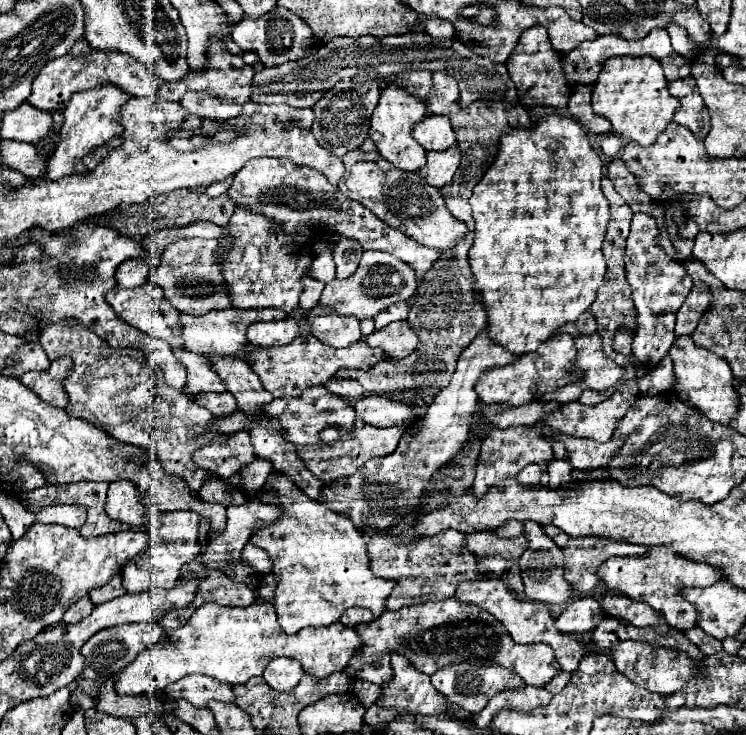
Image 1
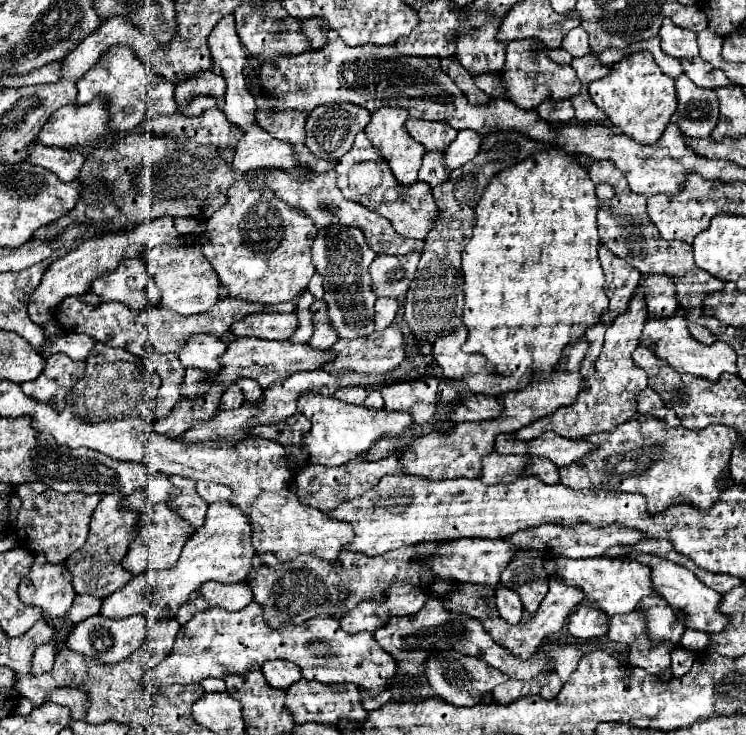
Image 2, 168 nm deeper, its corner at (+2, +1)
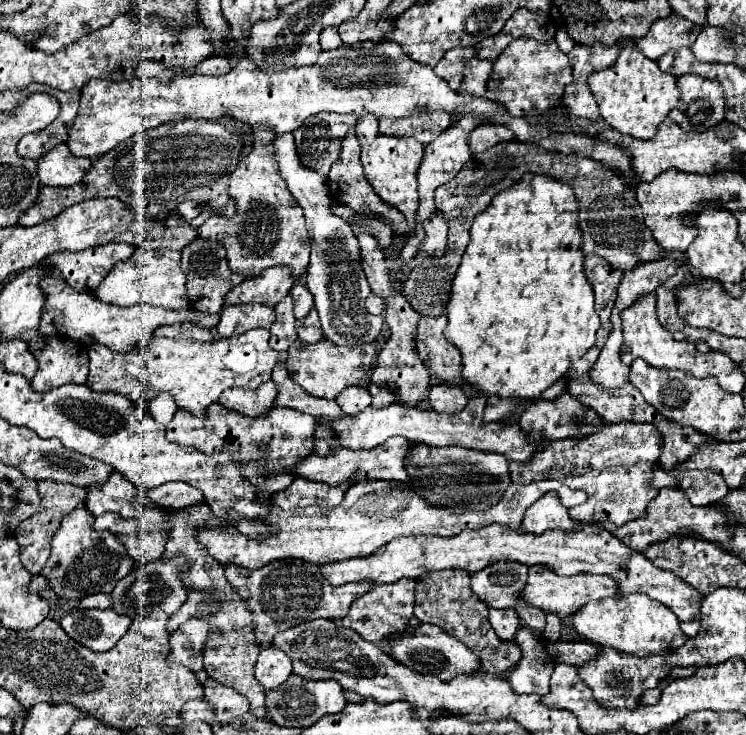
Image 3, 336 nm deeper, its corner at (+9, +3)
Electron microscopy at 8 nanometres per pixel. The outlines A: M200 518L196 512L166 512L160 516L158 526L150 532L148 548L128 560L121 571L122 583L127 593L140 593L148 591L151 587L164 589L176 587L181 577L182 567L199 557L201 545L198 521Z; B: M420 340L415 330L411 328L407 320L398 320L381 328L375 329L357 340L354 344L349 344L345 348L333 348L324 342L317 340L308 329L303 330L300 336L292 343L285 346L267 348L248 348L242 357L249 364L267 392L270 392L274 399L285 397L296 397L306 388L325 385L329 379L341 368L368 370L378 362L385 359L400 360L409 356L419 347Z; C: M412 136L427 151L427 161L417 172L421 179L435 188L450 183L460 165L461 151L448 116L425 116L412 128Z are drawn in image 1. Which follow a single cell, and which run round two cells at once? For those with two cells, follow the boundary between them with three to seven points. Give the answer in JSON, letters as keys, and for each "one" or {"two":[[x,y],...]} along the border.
{"A":"one","B":{"two":[[362,339],[371,347],[377,347],[386,358]]},"C":{"two":[[456,145],[451,145],[442,151],[427,151]]}}

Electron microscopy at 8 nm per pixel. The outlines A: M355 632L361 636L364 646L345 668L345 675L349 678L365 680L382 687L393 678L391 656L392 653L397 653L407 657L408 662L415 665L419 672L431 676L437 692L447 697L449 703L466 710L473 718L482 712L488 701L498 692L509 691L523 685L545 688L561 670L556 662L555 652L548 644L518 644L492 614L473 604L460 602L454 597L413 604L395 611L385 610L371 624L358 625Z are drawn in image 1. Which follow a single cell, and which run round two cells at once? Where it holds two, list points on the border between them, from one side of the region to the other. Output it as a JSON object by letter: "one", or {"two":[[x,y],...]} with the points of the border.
{"A":{"two":[[432,676],[440,667],[447,666],[450,663],[499,664],[513,670],[524,684]]}}

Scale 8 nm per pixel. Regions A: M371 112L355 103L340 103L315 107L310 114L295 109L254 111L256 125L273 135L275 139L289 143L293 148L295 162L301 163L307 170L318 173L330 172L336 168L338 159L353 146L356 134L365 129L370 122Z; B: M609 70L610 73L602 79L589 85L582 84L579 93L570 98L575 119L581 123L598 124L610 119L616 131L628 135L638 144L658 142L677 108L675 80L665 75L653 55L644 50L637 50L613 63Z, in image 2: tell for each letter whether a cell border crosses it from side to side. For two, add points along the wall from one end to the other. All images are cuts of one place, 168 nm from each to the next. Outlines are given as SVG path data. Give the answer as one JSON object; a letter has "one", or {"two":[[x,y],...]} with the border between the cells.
{"A":{"two":[[309,114],[305,118],[304,125],[305,144],[320,158],[336,160]]},"B":{"two":[[589,85],[587,87],[589,97],[607,118]]}}

